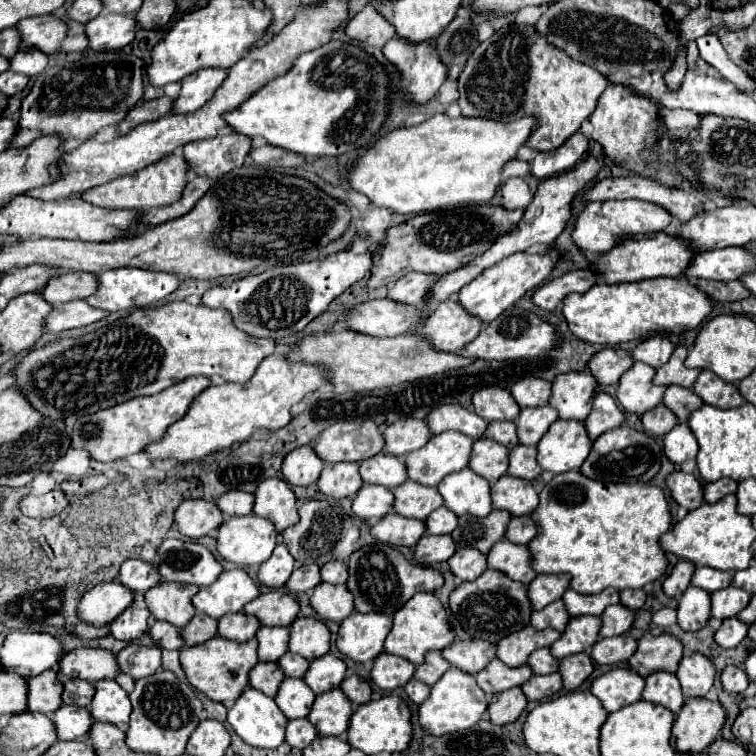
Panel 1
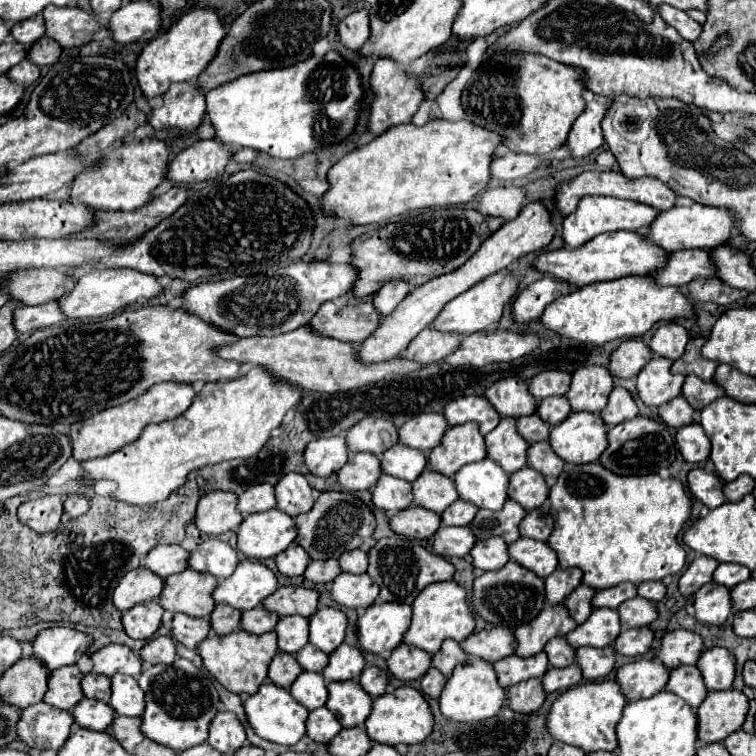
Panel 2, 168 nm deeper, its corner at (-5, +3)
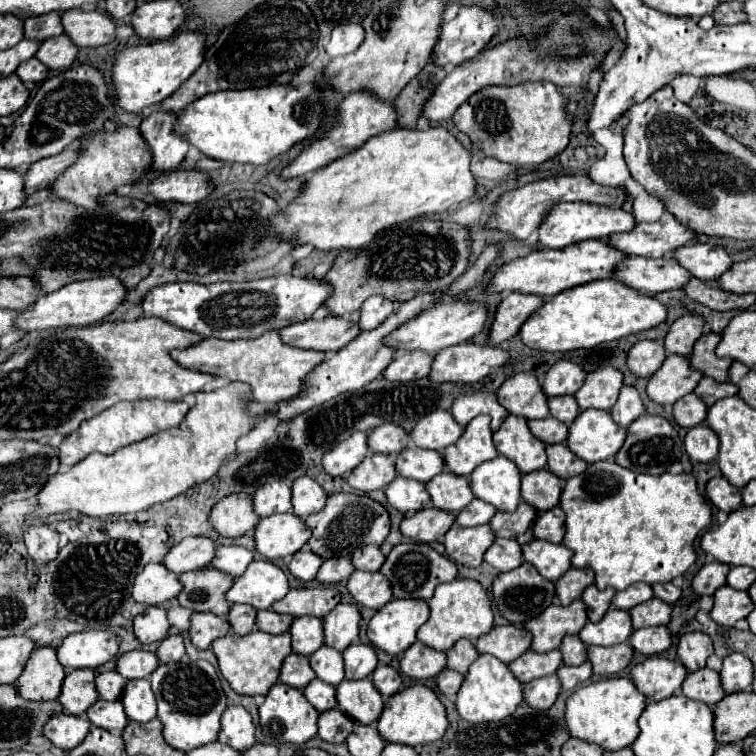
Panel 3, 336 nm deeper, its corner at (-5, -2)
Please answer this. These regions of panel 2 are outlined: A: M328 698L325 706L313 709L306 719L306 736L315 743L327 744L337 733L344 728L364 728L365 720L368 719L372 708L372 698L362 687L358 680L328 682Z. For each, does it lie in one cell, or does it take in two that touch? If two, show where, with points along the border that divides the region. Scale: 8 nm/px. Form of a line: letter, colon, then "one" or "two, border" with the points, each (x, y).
A: two, border (324, 706), (333, 713), (343, 728)

